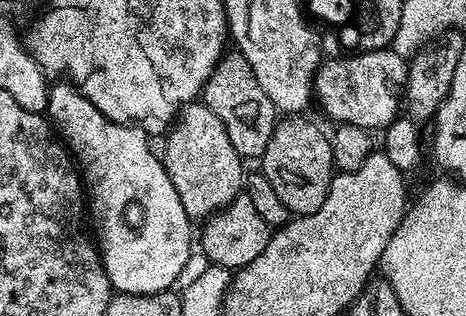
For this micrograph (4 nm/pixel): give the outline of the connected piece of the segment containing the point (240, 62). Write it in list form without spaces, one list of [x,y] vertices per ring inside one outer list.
[[[229,50],[222,55],[221,61],[205,83],[203,102],[223,122],[223,130],[227,130],[227,138],[231,138],[231,146],[242,158],[259,158],[267,150],[267,142],[271,142],[273,125],[279,119],[279,113],[273,107],[271,98],[259,86],[259,78],[255,78],[255,70],[251,70],[247,58],[236,50]]]

